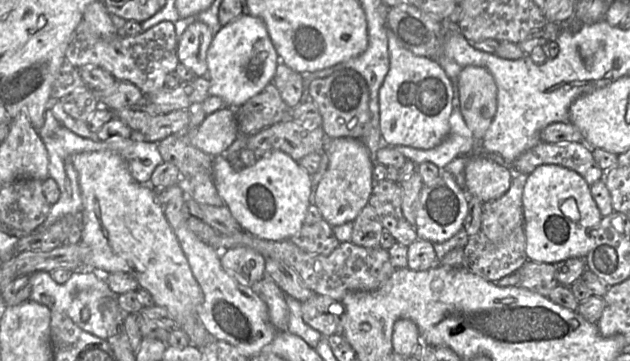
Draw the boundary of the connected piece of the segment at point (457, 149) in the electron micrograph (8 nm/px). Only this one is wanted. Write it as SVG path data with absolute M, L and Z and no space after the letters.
M453 85L453 109L450 116L450 131L439 145L428 150L408 146L394 146L394 148L416 165L423 162L431 162L439 169L443 169L457 157L469 155L473 150L473 134L467 127L463 117L461 118L458 98L458 85Z

